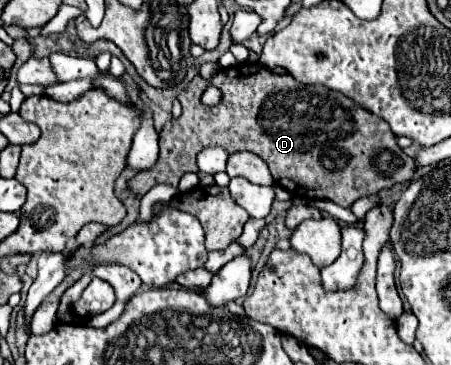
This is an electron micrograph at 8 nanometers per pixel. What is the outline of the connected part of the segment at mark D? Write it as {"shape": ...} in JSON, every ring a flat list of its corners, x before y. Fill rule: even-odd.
{"shape":[[239,63,231,69,221,69,211,81,195,75,193,81,179,93,179,97,183,113,177,121,169,121,163,125,159,133,159,159,155,167,139,171,129,183,129,187,137,195,145,195,151,187,159,183,177,187,183,173,197,173,195,157,205,147,223,147,229,153,251,151,269,165,275,183,279,187,285,187,293,197,305,201,331,199,345,209,349,209,361,197,375,195,383,189,393,187,395,183,411,181,415,173,411,157,403,153,403,149,397,145,397,137,391,133,389,125,381,117,365,111,339,91,331,91,323,85,301,85,291,75,275,75,259,63],[209,85,215,85,223,93,219,105,215,107,207,107,201,103,201,95]]}

